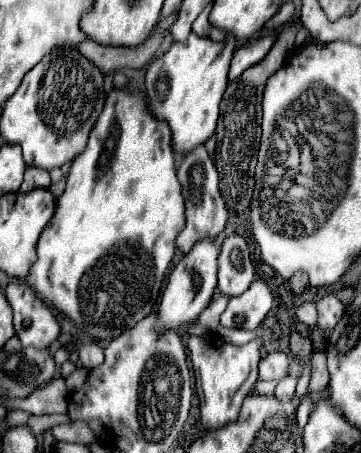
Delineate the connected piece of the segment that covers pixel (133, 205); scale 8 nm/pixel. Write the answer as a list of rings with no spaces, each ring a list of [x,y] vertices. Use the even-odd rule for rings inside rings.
[[[118,91],[116,95],[106,97],[104,111],[90,133],[86,149],[72,161],[66,189],[56,201],[56,211],[38,239],[38,259],[30,267],[28,281],[42,299],[48,299],[48,303],[74,321],[80,331],[98,341],[110,341],[154,311],[164,275],[176,251],[176,237],[184,223],[184,201],[176,179],[176,161],[168,123],[158,121],[148,113],[144,95]],[[98,289],[106,289],[110,293],[110,303],[106,305],[104,315],[96,315]]]

